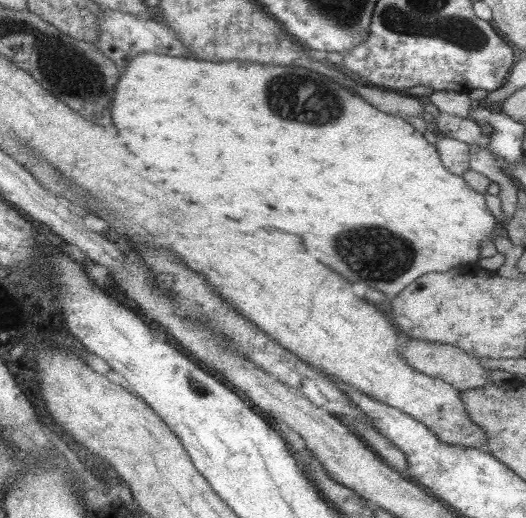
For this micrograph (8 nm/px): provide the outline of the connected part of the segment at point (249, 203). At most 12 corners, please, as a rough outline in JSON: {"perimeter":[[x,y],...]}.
{"perimeter":[[133,56],[109,114],[395,297],[501,232],[435,146],[325,76]]}

